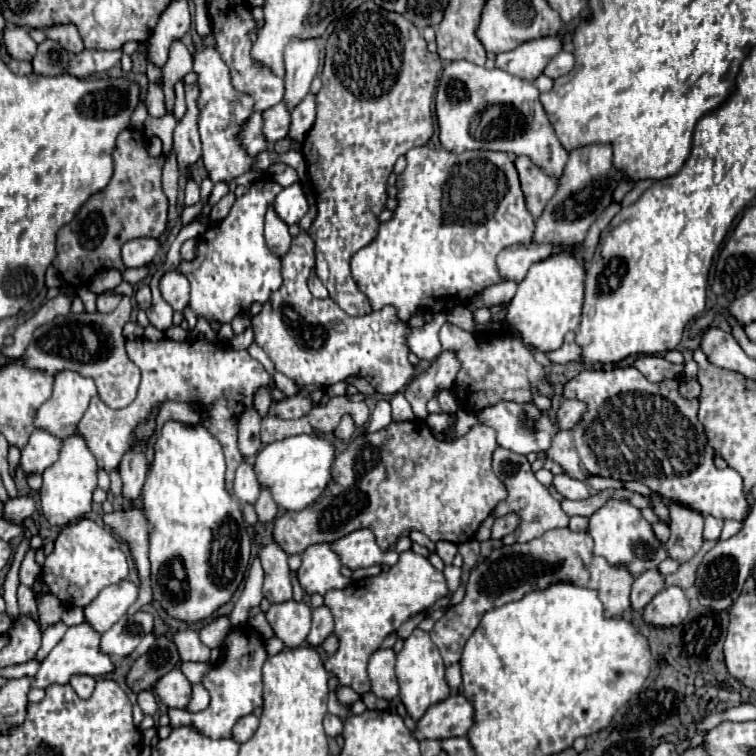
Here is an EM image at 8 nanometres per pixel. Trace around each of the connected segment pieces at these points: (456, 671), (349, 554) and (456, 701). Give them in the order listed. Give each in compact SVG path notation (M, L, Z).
M452 664L452 666L446 668L446 682L448 682L448 686L450 686L452 692L460 690L462 678L460 678L460 666L458 664Z
M356 530L332 544L332 550L338 554L342 566L350 570L368 568L374 564L386 564L388 554L380 550L370 530Z
M458 692L444 702L428 708L424 718L418 720L412 736L416 740L444 740L452 736L466 736L474 724L472 704Z

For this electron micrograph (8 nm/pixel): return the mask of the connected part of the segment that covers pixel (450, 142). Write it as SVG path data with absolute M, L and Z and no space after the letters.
M468 60L450 62L442 70L436 92L436 118L442 148L456 154L464 150L500 150L528 156L542 172L560 182L568 152L556 138L538 94L532 82L518 80L498 68L486 70Z

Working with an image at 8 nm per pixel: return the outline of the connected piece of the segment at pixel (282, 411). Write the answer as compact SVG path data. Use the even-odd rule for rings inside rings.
M298 394L294 398L274 402L270 406L270 414L272 416L282 416L282 418L302 418L310 408L312 408L312 402L310 402L308 394Z

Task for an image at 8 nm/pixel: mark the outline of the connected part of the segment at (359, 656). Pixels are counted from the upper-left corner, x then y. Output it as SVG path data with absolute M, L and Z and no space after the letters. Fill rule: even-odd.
M406 550L400 554L400 560L378 576L354 580L344 590L330 590L324 594L324 606L330 608L334 616L334 634L340 638L340 648L336 654L326 660L326 670L336 674L340 686L350 686L358 694L370 690L370 678L366 672L368 658L374 650L380 648L382 640L396 632L410 616L426 612L434 602L444 598L448 592L446 578L436 570L428 558Z

